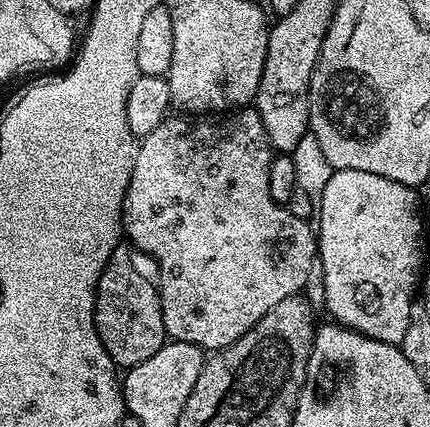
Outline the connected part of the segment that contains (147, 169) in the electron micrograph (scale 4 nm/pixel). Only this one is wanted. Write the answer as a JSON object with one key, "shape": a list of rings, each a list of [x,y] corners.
{"shape":[[[242,107],[236,111],[225,111],[220,115],[170,115],[166,117],[151,135],[140,138],[135,155],[135,163],[131,171],[131,183],[127,187],[125,202],[121,208],[121,223],[123,233],[131,242],[134,250],[146,253],[157,260],[155,277],[159,282],[161,295],[161,310],[163,311],[163,327],[166,334],[174,341],[200,345],[202,350],[216,351],[234,345],[240,337],[247,335],[275,303],[282,299],[298,296],[301,289],[309,281],[309,276],[314,276],[315,266],[319,261],[317,252],[317,235],[310,222],[291,215],[288,207],[275,203],[271,199],[271,190],[267,187],[267,171],[275,156],[269,144],[269,136],[261,122],[259,111],[255,107]]]}

